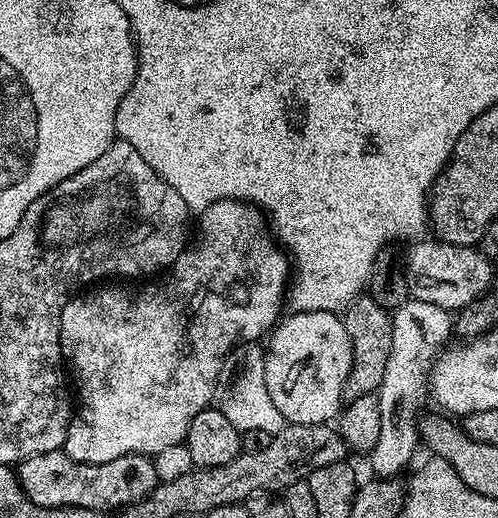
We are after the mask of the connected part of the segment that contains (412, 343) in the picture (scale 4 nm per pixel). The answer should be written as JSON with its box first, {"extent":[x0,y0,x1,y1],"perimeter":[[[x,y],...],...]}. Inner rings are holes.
{"extent":[368,298,454,479],"perimeter":[[[409,298],[391,316],[390,356],[386,361],[382,385],[376,392],[382,416],[381,432],[375,449],[368,455],[373,471],[382,479],[396,477],[420,445],[420,411],[428,399],[427,382],[431,365],[454,331],[454,319],[449,312],[438,305],[413,298]]]}

